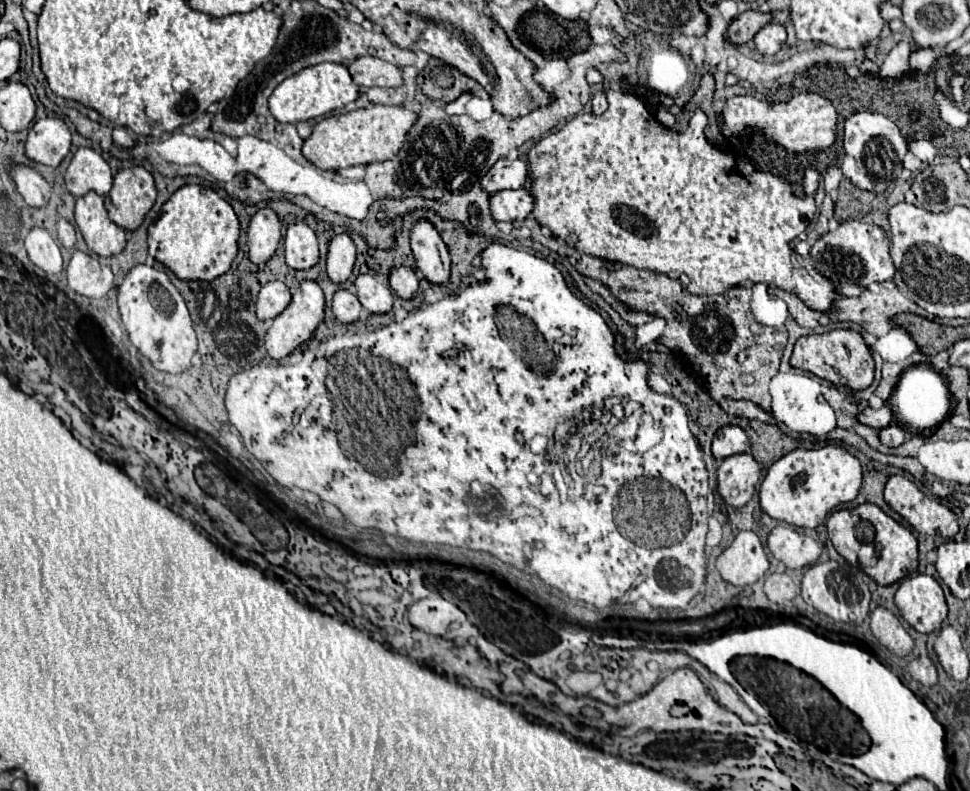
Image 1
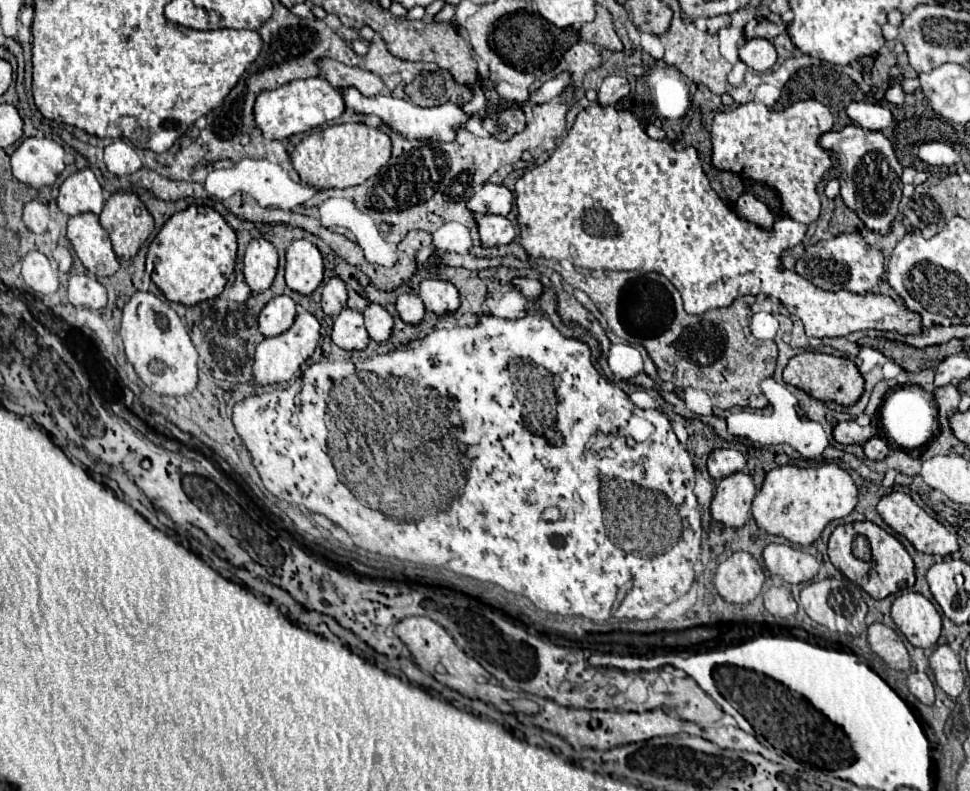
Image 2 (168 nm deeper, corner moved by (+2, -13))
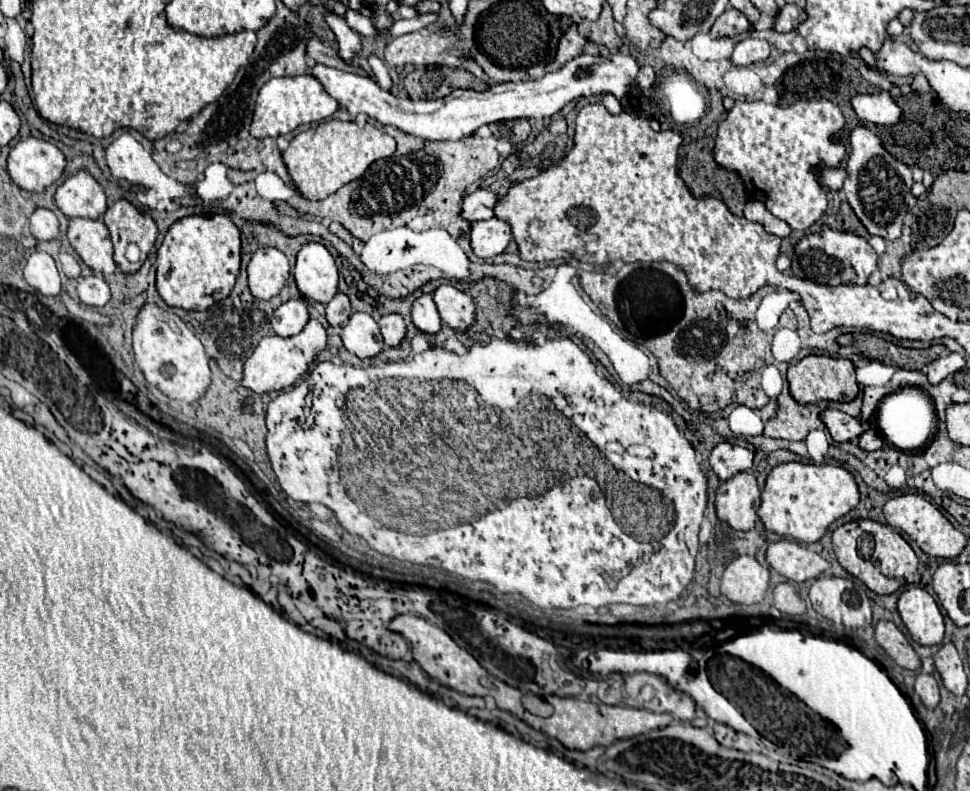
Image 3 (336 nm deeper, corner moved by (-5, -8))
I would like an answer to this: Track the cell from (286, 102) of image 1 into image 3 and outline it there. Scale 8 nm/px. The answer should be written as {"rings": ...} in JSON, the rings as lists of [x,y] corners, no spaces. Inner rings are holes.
{"rings":[[[293,76],[293,78],[271,78],[257,96],[257,106],[253,112],[253,122],[251,122],[251,134],[255,138],[277,138],[281,134],[293,132],[301,124],[311,124],[311,122],[321,122],[325,118],[331,118],[339,108],[339,102],[331,98],[321,82],[311,76]]]}

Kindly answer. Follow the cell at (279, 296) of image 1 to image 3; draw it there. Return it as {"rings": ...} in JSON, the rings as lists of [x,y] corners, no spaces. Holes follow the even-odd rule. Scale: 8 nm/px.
{"rings":[[[299,298],[295,300],[287,300],[285,304],[281,304],[273,316],[269,318],[271,322],[271,328],[277,336],[293,336],[293,334],[299,334],[303,330],[303,326],[307,324],[309,320],[309,312],[307,312],[307,304]]]}

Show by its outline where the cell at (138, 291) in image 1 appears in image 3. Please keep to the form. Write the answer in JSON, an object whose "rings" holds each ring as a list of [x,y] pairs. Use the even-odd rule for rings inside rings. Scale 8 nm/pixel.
{"rings":[[[143,304],[137,314],[137,324],[133,328],[133,352],[135,362],[145,374],[145,380],[157,386],[169,398],[195,402],[201,398],[211,382],[209,360],[205,356],[199,338],[185,326],[185,322],[157,304]]]}

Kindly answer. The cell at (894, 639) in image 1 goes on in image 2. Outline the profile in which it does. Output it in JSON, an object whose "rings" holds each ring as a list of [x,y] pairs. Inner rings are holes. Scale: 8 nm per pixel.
{"rings":[[[872,623],[868,627],[868,645],[880,659],[886,661],[888,667],[898,671],[910,669],[910,655],[904,647],[904,641],[888,625]]]}

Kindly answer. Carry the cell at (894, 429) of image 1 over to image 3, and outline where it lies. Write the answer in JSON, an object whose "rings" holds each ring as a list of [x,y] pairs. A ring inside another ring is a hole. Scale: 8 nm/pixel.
{"rings":[[[869,428],[869,430],[865,430],[865,432],[861,434],[859,446],[861,446],[863,450],[879,450],[879,448],[885,446],[885,440],[883,440],[883,436],[881,436],[875,428]]]}

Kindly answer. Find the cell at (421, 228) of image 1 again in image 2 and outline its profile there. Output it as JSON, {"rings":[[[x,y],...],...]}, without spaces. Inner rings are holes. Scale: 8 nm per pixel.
{"rings":[[[436,279],[422,281],[420,283],[420,297],[422,297],[426,309],[440,315],[440,317],[452,315],[460,307],[458,291],[448,281],[436,281]]]}

